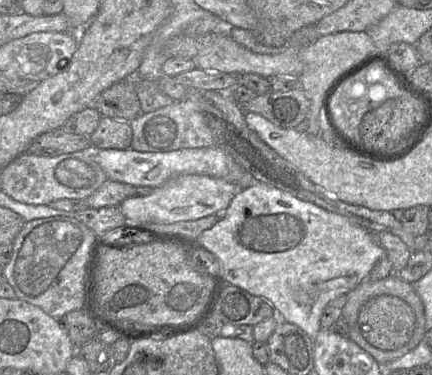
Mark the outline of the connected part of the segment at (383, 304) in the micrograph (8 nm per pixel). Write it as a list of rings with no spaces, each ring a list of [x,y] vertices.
[[[380,295],[361,307],[358,326],[369,344],[384,351],[393,351],[411,339],[415,314],[408,303],[399,297]]]

